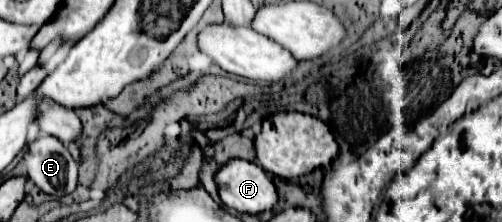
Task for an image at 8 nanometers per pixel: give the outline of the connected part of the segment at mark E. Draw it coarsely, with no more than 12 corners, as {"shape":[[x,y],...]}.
{"shape":[[52,135],[24,153],[32,183],[48,195],[76,189],[78,163]]}

